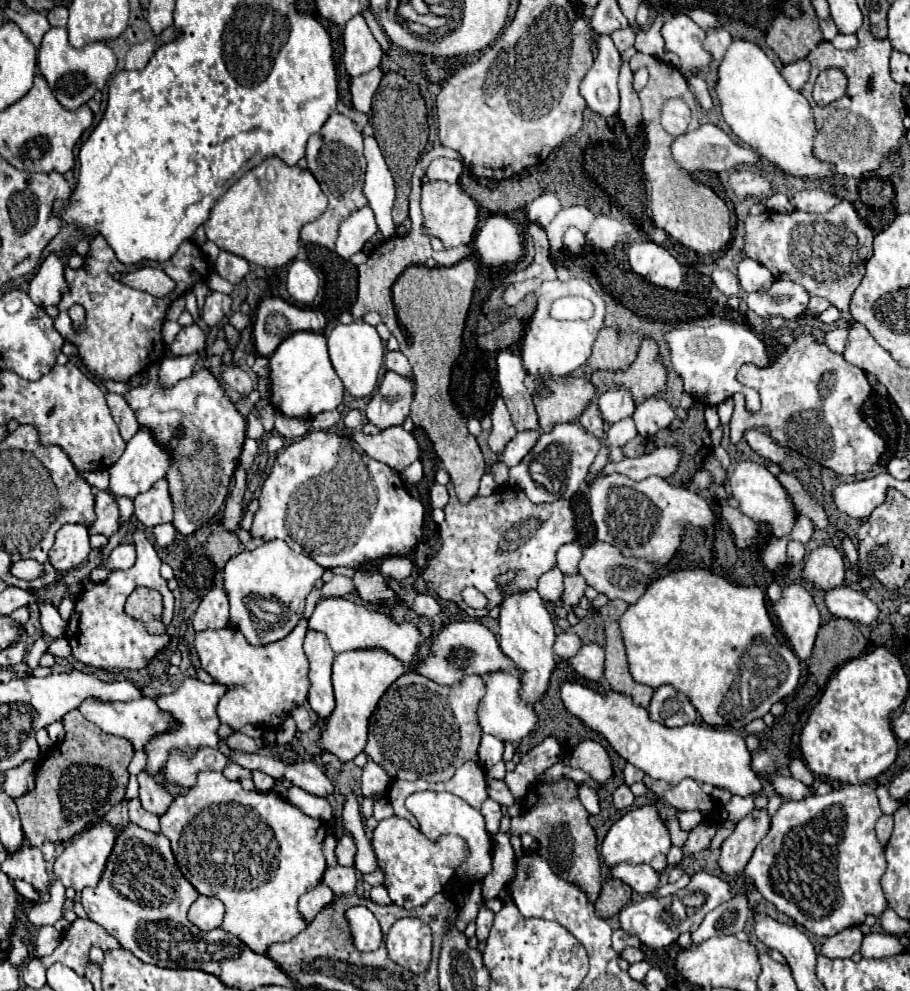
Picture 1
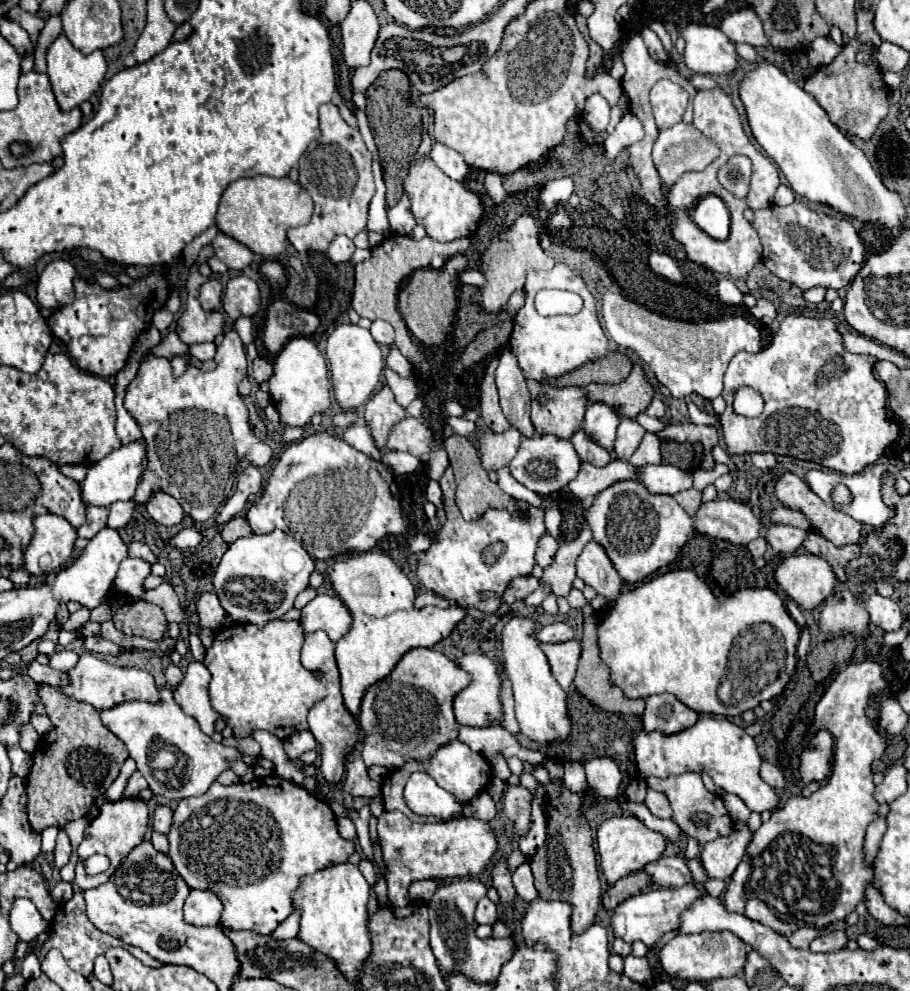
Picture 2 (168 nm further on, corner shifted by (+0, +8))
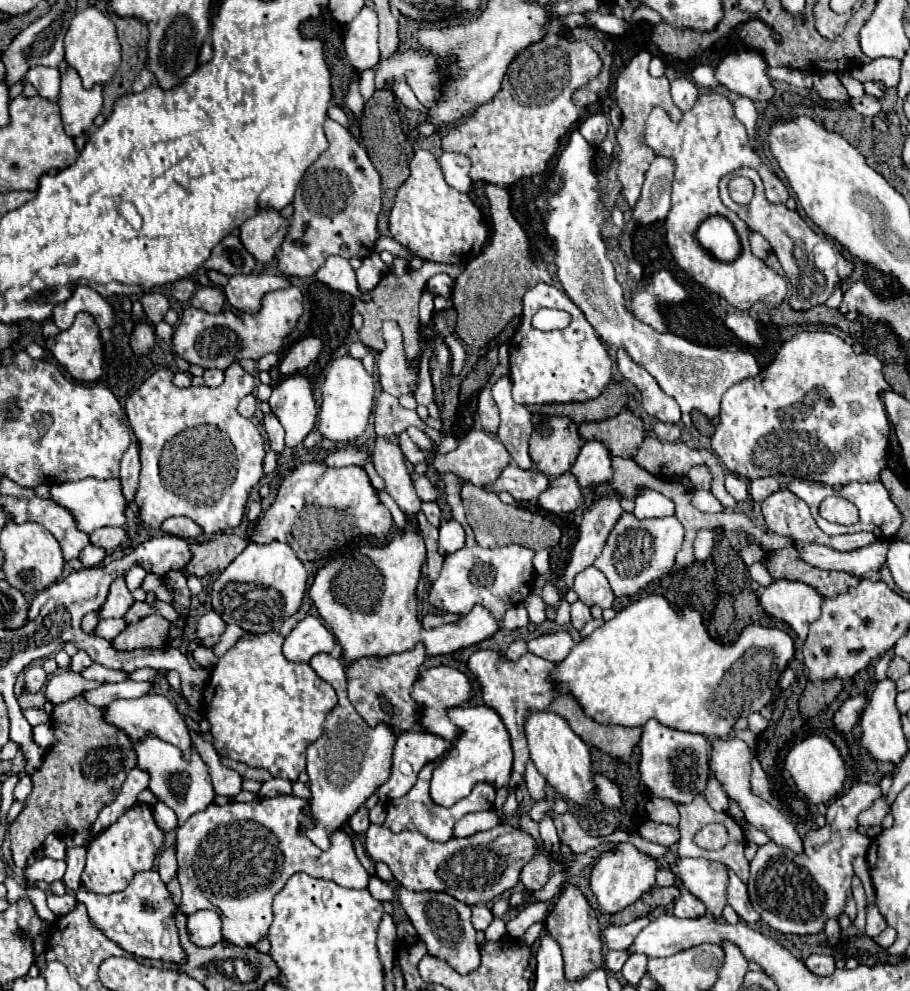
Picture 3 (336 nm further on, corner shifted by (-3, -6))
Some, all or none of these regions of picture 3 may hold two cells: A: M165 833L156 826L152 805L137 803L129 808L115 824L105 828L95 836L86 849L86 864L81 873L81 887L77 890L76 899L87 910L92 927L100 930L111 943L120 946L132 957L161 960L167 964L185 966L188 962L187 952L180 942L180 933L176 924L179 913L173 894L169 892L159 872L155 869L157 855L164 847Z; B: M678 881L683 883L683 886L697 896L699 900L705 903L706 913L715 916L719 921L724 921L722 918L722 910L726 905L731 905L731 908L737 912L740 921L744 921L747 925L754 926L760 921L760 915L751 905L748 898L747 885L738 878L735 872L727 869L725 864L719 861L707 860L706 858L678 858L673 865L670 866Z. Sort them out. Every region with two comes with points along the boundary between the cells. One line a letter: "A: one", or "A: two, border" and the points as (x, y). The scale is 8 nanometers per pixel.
A: two, border (154, 868), (137, 871), (120, 891), (99, 894), (81, 887)
B: two, border (728, 869), (727, 887), (727, 904)

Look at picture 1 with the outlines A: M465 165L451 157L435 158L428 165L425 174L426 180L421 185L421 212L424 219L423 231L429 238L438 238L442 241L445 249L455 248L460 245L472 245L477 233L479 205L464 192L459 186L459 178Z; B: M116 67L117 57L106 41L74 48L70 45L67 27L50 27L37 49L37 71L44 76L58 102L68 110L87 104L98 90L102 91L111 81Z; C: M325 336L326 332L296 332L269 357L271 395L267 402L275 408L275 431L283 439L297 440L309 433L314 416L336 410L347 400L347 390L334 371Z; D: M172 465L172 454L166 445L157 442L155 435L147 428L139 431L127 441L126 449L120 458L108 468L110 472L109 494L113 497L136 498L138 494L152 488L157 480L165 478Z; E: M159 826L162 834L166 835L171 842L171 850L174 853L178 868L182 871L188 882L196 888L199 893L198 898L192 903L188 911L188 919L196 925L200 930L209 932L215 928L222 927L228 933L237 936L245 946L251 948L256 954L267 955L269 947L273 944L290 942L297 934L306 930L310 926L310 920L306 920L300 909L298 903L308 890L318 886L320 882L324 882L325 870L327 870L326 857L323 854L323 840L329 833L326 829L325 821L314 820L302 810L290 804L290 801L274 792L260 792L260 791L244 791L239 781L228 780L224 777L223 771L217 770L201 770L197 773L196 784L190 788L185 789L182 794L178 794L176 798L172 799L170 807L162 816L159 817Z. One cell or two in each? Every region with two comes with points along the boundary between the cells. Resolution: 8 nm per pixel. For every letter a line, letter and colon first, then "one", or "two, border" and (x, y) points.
A: two, border (426, 180), (440, 179), (449, 183), (458, 183)
B: one
C: two, border (275, 411), (288, 416), (310, 420)
D: one
E: two, border (199, 895), (212, 895), (223, 904), (224, 914), (220, 922), (221, 926)

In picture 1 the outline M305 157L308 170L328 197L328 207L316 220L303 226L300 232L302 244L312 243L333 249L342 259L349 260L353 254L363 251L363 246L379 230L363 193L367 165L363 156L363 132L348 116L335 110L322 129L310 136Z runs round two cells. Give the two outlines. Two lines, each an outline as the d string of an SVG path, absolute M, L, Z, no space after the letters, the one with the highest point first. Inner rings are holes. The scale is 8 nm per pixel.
M331 112L322 129L310 136L305 149L308 170L314 174L328 197L328 207L316 220L308 222L300 232L302 244L312 243L335 249L339 226L347 216L367 206L363 185L366 160L363 156L363 132L348 116Z
M369 206L353 212L339 226L335 251L342 259L349 260L353 254L363 251L365 246L378 232L376 219Z

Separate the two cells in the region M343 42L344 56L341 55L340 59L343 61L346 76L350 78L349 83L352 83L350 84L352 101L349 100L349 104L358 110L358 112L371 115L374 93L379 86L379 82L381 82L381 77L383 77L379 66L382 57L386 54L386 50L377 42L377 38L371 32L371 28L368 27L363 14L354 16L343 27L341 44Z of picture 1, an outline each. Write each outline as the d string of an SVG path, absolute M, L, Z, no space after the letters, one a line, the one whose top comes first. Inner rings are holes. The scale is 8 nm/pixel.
M363 14L351 18L343 27L344 56L340 59L344 72L350 79L367 74L379 68L386 50L377 42L377 38L368 27Z
M379 67L367 72L367 74L349 80L349 83L352 83L350 84L352 101L349 100L349 104L358 112L371 115L374 93L379 86L379 82L381 82L381 77L383 77L383 74Z

